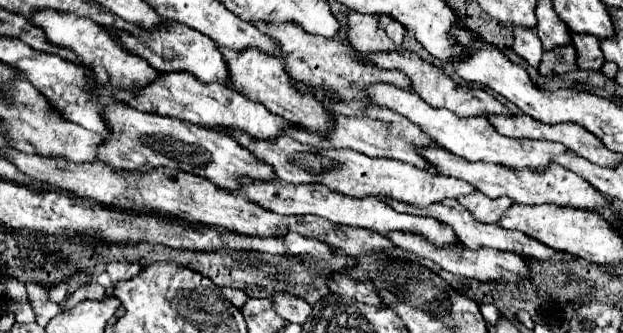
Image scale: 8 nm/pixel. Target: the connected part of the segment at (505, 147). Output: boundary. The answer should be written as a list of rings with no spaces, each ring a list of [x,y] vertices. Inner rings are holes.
[[[384,82],[370,84],[370,86],[366,86],[366,94],[376,106],[384,106],[384,108],[390,108],[390,110],[406,116],[424,134],[428,134],[436,146],[440,146],[460,158],[466,158],[470,162],[494,162],[494,164],[504,164],[504,166],[514,166],[514,168],[530,166],[532,170],[538,170],[538,168],[542,170],[542,166],[546,166],[554,154],[566,152],[566,148],[562,144],[554,144],[550,140],[532,140],[532,138],[514,140],[514,138],[500,136],[482,116],[460,118],[450,110],[434,108],[434,106],[426,104],[422,98],[418,98],[418,94],[406,92],[394,84],[384,84]]]

